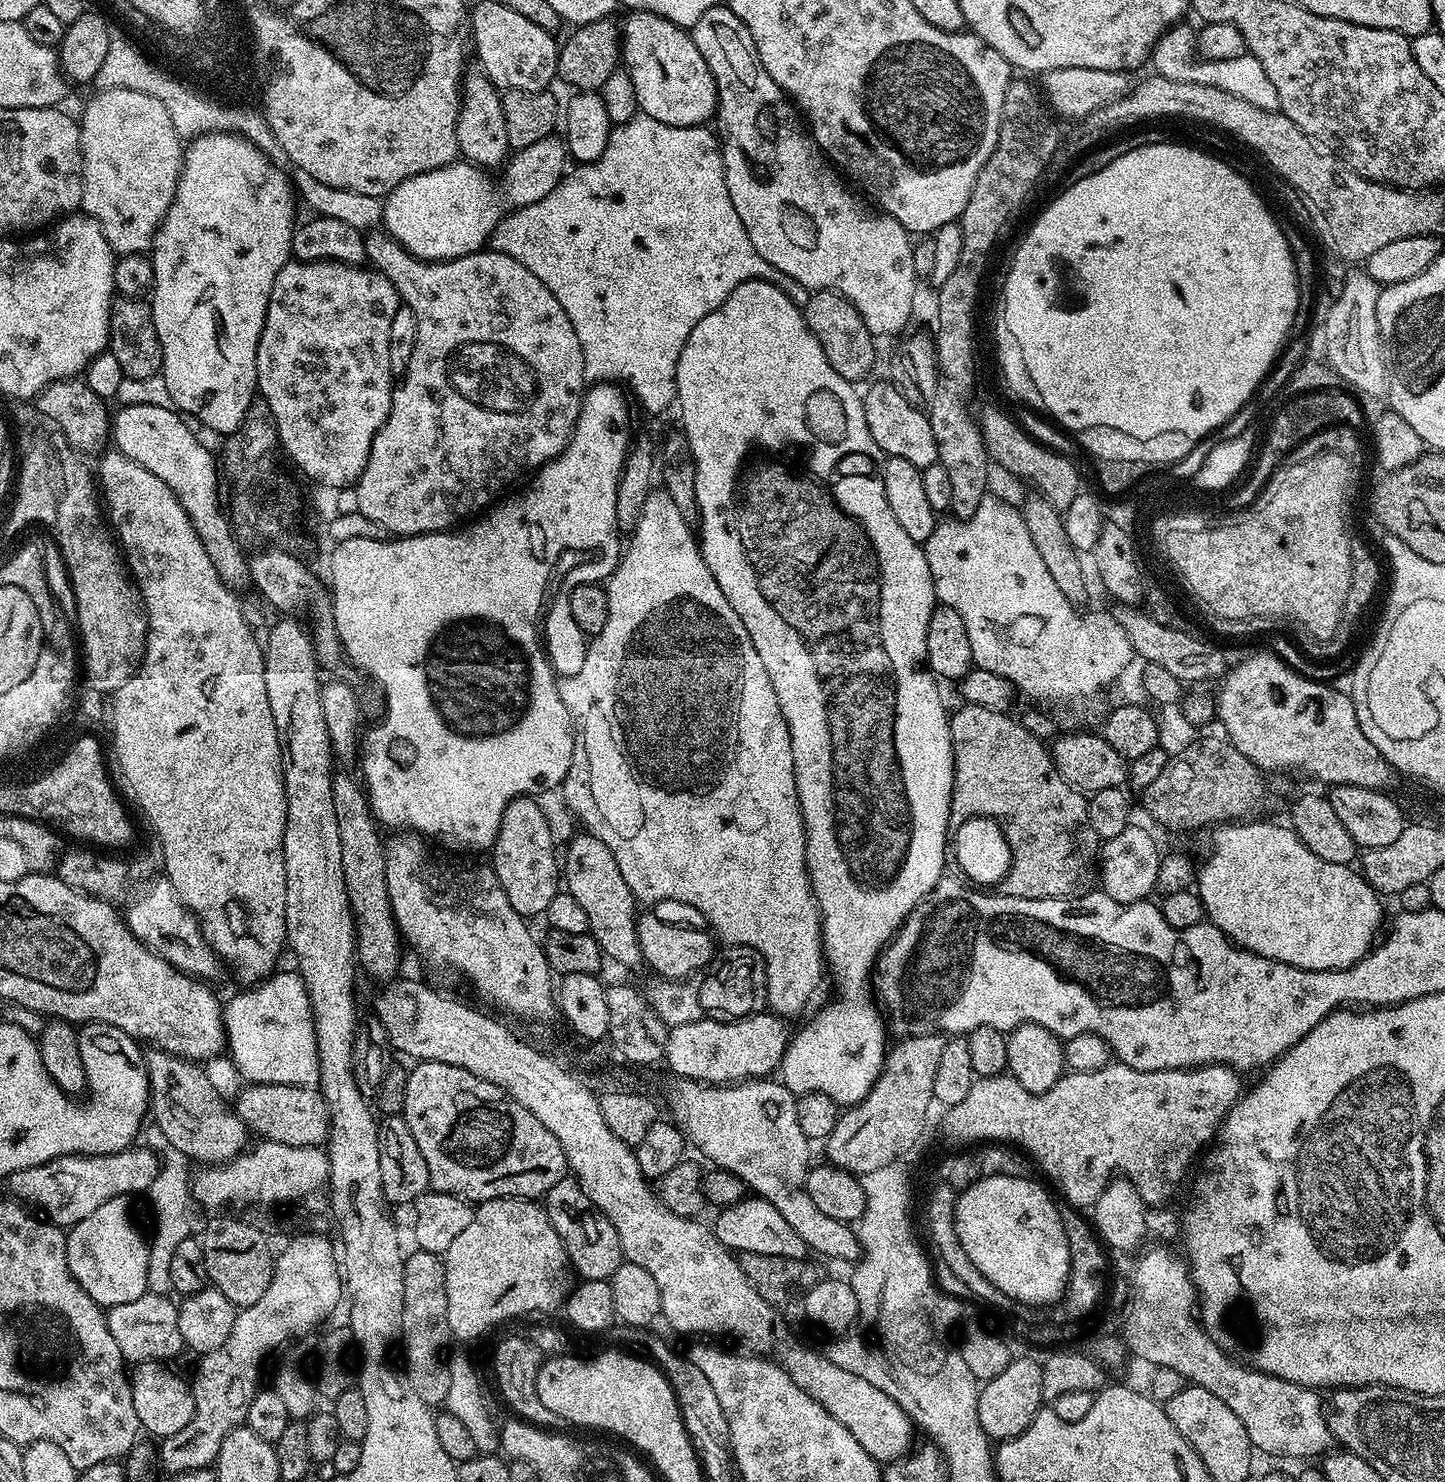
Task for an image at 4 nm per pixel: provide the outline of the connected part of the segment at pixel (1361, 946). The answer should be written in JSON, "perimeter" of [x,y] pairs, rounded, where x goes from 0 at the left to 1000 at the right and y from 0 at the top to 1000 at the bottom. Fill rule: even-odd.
{"perimeter":[[[850,555],[842,558],[839,564],[839,576],[833,584],[830,584],[826,591],[826,599],[829,603],[830,609],[833,612],[834,619],[843,628],[853,635],[857,640],[862,640],[863,642],[876,646],[884,648],[888,650],[892,650],[901,655],[912,655],[913,656],[924,656],[928,653],[937,652],[947,642],[949,642],[953,636],[952,628],[955,626],[955,620],[958,618],[958,613],[955,611],[956,605],[952,601],[949,599],[947,594],[944,593],[940,588],[935,588],[936,586],[932,583],[924,583],[912,579],[897,565],[893,558],[886,556],[866,556],[869,555]]]}

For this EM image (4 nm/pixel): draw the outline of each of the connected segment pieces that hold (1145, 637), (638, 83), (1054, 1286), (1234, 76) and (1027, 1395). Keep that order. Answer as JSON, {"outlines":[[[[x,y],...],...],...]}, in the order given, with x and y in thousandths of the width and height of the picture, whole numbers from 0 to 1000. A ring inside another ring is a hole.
{"outlines":[[[[775,409],[772,411],[771,418],[773,421],[776,422],[776,425],[779,428],[779,430],[783,434],[783,439],[787,443],[790,443],[790,446],[795,448],[801,448],[807,452],[810,452],[810,455],[812,455],[812,457],[815,457],[817,460],[823,460],[822,459],[839,459],[846,457],[848,453],[848,447],[847,448],[847,440],[844,437],[841,437],[839,435],[835,435],[833,432],[830,432],[828,429],[824,429],[824,426],[816,426],[809,423],[803,422],[801,420],[797,418],[794,413],[789,409]]],[[[435,7],[434,10],[430,13],[430,43],[441,62],[442,75],[455,82],[461,82],[461,85],[483,86],[489,84],[489,81],[492,82],[496,77],[496,56],[491,50],[491,45],[489,45],[489,39],[483,36],[483,31],[480,31],[478,24],[455,9]]],[[[695,793],[680,794],[662,806],[660,825],[666,843],[669,843],[679,860],[704,881],[715,880],[717,883],[722,880],[733,881],[741,860],[740,841],[738,838],[734,815],[725,808],[721,800],[709,794]]],[[[812,18],[803,24],[803,28],[797,33],[796,43],[798,43],[799,51],[806,51],[811,54],[817,54],[819,56],[828,56],[832,58],[843,58],[844,61],[848,61],[857,66],[865,69],[865,72],[871,72],[873,74],[880,76],[886,75],[884,69],[884,61],[882,61],[882,55],[873,47],[873,42],[871,42],[865,36],[848,41],[826,40],[826,22],[826,20]],[[825,39],[827,40],[825,43]]],[[[709,915],[702,916],[699,922],[691,927],[691,930],[683,932],[678,937],[677,943],[677,958],[684,972],[694,973],[700,972],[716,960],[716,957],[721,952],[723,947],[721,941],[721,920],[719,917],[713,918]]]]}

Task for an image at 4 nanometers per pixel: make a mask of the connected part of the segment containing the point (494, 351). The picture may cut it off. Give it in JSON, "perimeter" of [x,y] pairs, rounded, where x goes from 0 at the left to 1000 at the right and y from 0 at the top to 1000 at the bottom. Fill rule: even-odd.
{"perimeter":[[[257,155],[253,159],[252,171],[254,177],[260,183],[270,188],[273,196],[281,207],[287,209],[287,212],[289,215],[289,231],[287,231],[287,239],[284,239],[284,247],[280,250],[276,258],[271,262],[271,273],[269,283],[262,290],[262,293],[256,301],[256,309],[253,312],[251,320],[246,323],[245,327],[246,340],[245,340],[245,343],[257,352],[260,352],[262,355],[266,356],[269,360],[274,363],[294,362],[296,359],[307,359],[329,349],[333,344],[337,343],[344,337],[344,335],[343,336],[343,332],[347,331],[349,327],[358,323],[362,318],[370,319],[376,313],[380,313],[384,308],[389,306],[389,304],[394,298],[396,291],[399,289],[399,285],[401,281],[401,273],[404,271],[406,264],[404,237],[400,231],[400,225],[397,225],[397,220],[394,220],[394,215],[392,215],[392,209],[389,209],[386,201],[383,201],[383,198],[381,198],[379,193],[372,188],[370,188],[370,185],[367,185],[367,182],[364,182],[364,179],[361,179],[360,175],[356,175],[343,169],[333,169],[313,175],[301,177],[290,175],[287,171],[281,169],[269,157],[265,155]],[[289,254],[291,254],[291,266],[295,269],[298,267],[298,271],[296,270],[295,271],[287,270],[287,266],[289,263],[289,260],[288,260]],[[338,256],[342,256],[340,262],[332,263],[332,258],[336,259]],[[310,260],[322,273],[327,273],[327,283],[293,283],[293,278],[298,279],[298,277],[299,278],[304,277],[306,267],[309,267],[311,270]]]}

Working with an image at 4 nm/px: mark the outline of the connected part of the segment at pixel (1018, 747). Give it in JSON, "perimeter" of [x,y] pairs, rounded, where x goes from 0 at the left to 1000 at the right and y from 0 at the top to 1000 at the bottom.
{"perimeter":[[[667,475],[662,480],[660,480],[657,483],[657,495],[659,496],[659,540],[657,541],[657,557],[662,557],[670,553],[675,551],[687,551],[692,556],[695,561],[696,567],[698,570],[700,583],[698,588],[692,594],[691,599],[696,605],[704,605],[711,607],[733,607],[734,606],[744,606],[749,605],[750,603],[756,601],[760,594],[760,578],[763,572],[761,564],[757,563],[757,557],[754,557],[754,549],[753,549],[753,541],[751,535],[745,532],[741,532],[732,522],[729,514],[727,512],[727,507],[720,500],[716,499],[713,495],[706,489],[705,485],[693,480],[686,480],[680,476]]]}

